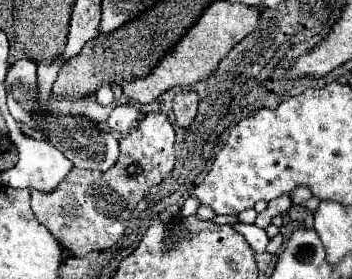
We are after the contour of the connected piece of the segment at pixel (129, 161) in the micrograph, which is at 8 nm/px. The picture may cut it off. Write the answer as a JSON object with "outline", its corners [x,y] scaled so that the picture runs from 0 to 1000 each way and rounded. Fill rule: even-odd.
{"outline":[[[452,405],[412,412],[395,434],[389,462],[338,498],[344,556],[321,606],[287,620],[207,599],[151,692],[116,699],[88,677],[88,742],[105,792],[122,799],[156,842],[156,857],[213,921],[327,885],[349,857],[389,728],[435,663],[457,656],[491,613],[491,520],[497,462],[480,427]],[[241,670],[253,685],[241,685]]]}

